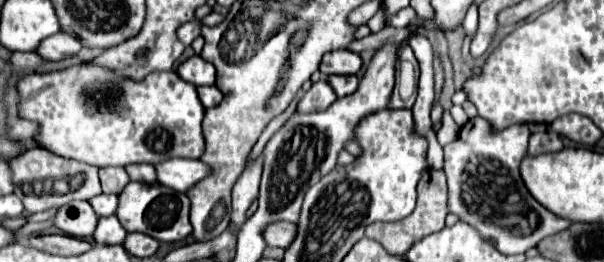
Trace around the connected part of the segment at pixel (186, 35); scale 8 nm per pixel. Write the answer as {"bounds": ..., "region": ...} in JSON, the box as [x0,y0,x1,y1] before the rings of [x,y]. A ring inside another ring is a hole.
{"bounds":[178,19,202,45],"region":[[[192,19],[192,21],[184,23],[184,25],[178,29],[180,41],[182,41],[184,45],[190,45],[196,37],[200,37],[200,27],[202,27],[202,21],[200,21],[200,19]]]}

